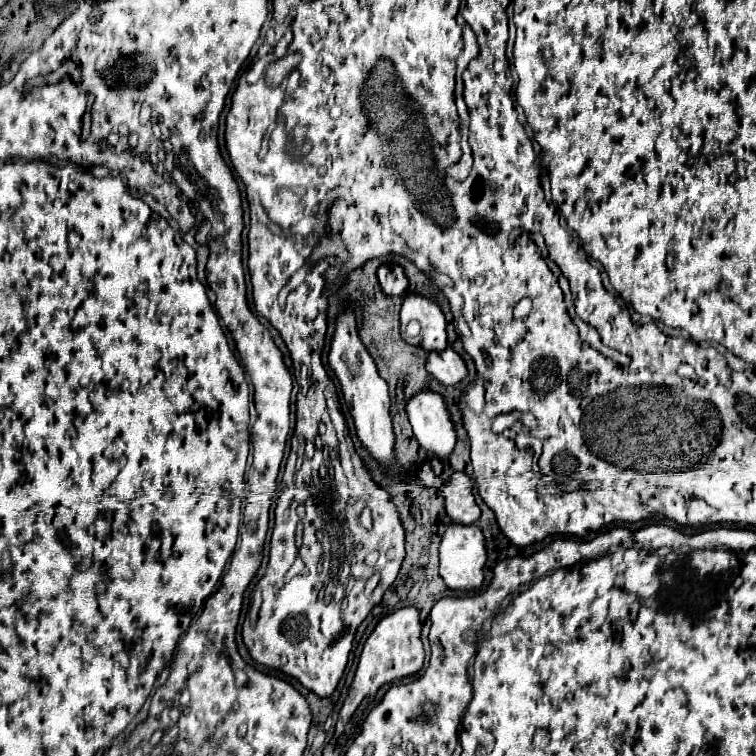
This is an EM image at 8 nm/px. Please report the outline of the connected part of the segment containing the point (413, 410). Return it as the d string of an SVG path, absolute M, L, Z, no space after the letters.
M421 390L407 400L407 416L419 444L429 456L445 458L455 448L455 430L441 394Z

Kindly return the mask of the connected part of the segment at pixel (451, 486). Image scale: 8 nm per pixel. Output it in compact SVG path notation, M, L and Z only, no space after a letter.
M455 472L451 480L441 488L445 498L445 512L457 524L475 524L481 516L481 510L473 496L473 482L467 474Z

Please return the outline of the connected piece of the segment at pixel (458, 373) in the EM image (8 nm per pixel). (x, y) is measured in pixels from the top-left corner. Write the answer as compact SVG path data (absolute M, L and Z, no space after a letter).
M451 346L441 352L427 354L427 372L433 374L443 386L455 386L467 376L463 358Z

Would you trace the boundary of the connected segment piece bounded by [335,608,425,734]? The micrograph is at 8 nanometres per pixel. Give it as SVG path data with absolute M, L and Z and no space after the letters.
M401 608L393 614L387 614L375 626L375 630L371 632L371 636L367 638L367 642L363 646L355 678L349 686L349 694L339 712L339 722L337 722L335 732L337 734L343 732L343 728L345 728L343 722L349 722L349 718L359 708L359 704L365 696L375 696L375 692L383 684L417 674L423 668L423 662L425 662L425 650L423 650L423 642L421 642L421 620L419 620L417 608Z

